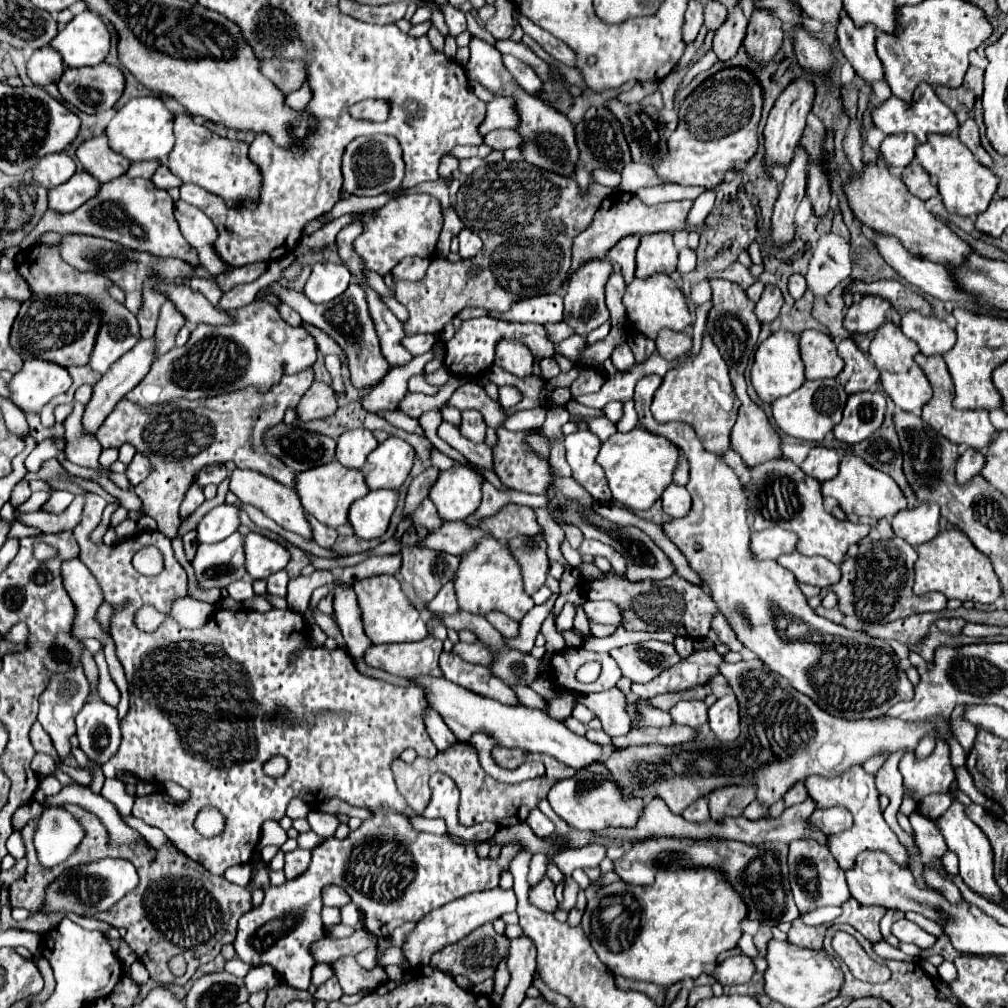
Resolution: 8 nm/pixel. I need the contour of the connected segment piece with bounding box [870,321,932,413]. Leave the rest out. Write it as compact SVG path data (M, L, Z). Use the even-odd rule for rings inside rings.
M886 321L880 329L876 329L876 335L870 343L870 355L874 359L876 369L880 371L880 381L884 385L884 391L892 397L892 401L896 403L898 409L914 411L914 413L918 413L922 409L922 405L932 397L932 387L928 383L926 375L914 363L916 353L918 353L918 345L914 341L910 341L900 331L900 327L894 325L892 321Z

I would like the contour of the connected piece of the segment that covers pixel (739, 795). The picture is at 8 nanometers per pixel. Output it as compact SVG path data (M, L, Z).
M730 787L716 789L708 795L710 801L710 817L712 821L724 821L726 817L740 817L746 805L756 799L756 791L752 787Z

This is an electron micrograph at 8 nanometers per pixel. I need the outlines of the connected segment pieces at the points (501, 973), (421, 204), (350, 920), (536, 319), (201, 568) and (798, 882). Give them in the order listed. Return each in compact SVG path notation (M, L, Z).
M504 959L504 961L498 965L496 975L494 975L494 993L502 995L504 989L508 987L508 983L510 983L510 973L508 973L508 969L506 969L506 959Z
M402 195L378 209L374 219L366 219L364 233L354 241L354 251L362 257L364 267L380 275L390 273L404 257L432 257L442 231L442 211L432 195Z
M346 903L344 907L340 907L340 915L342 915L342 923L344 925L350 925L354 929L362 927L362 917L360 917L360 911L356 909L356 905Z
M548 295L548 297L534 297L528 301L520 301L512 305L508 313L494 313L496 319L512 321L512 323L560 323L564 313L562 295Z
M234 533L220 543L198 545L192 567L198 579L198 587L204 591L214 587L224 589L232 581L242 579L246 573L242 535Z
M798 839L790 843L788 869L790 869L788 879L800 913L816 907L826 907L826 905L842 905L850 897L846 877L840 865L836 865L836 859L832 857L828 845L822 845L816 839Z

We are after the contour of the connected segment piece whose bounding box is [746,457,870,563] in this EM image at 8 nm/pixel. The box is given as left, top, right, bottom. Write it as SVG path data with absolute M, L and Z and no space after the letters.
M776 457L766 463L754 465L748 469L750 487L746 491L748 497L748 513L752 521L752 529L762 531L772 525L788 529L798 535L796 551L802 555L820 555L830 561L842 563L846 551L852 543L858 543L868 535L868 525L856 525L850 521L838 521L832 513L828 513L822 505L820 481L806 475L798 465L794 465L786 457Z

